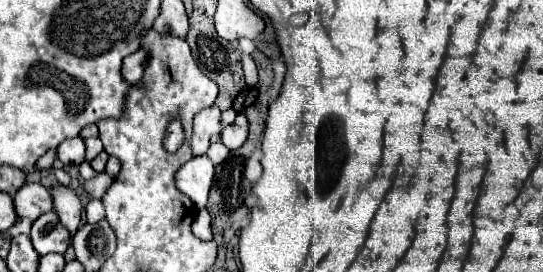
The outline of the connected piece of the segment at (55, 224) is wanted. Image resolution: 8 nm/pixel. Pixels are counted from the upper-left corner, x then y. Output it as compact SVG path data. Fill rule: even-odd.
M46 211L34 221L30 237L38 255L64 253L70 245L70 233L66 231L66 227L62 227L54 211Z

